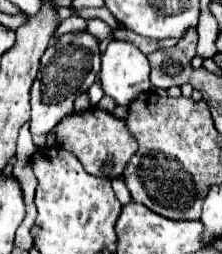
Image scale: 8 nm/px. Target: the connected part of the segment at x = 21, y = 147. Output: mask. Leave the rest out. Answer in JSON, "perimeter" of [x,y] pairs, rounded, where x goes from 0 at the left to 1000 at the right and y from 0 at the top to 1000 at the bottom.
{"perimeter":[[[117,480],[86,512],[72,567],[72,626],[90,634],[131,634],[144,610],[167,594],[135,524],[135,480]]]}

